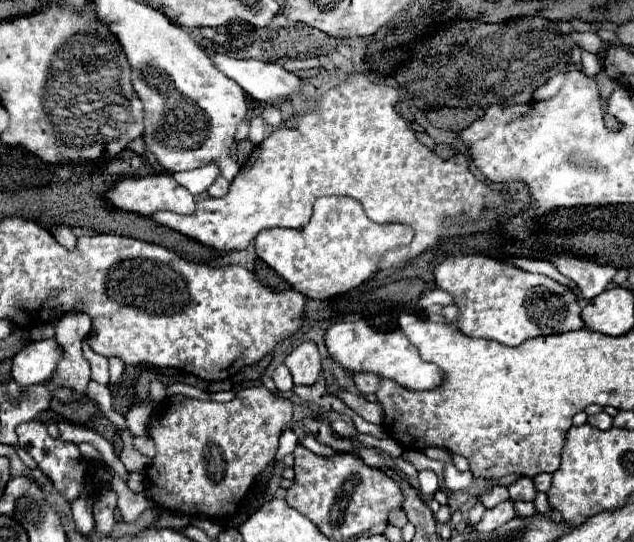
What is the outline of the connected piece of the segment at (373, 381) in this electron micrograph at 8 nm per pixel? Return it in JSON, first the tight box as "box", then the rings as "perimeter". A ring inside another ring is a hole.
{"box":[353,374,379,394],"perimeter":[[[361,374],[361,376],[353,376],[359,392],[363,394],[375,394],[379,388],[379,378],[373,374]]]}

